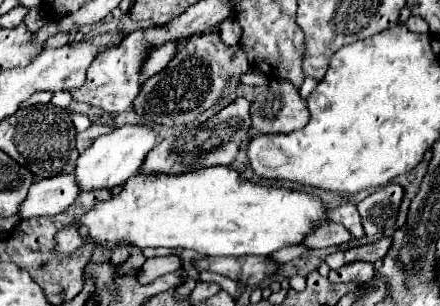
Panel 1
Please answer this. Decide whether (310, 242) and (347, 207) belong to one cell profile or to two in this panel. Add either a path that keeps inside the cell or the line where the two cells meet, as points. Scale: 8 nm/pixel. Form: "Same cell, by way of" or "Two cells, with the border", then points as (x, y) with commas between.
Two cells, with the border (328, 221), (333, 221), (342, 224), (342, 227), (345, 227), (346, 231), (349, 231), (350, 235), (354, 236), (354, 239)

